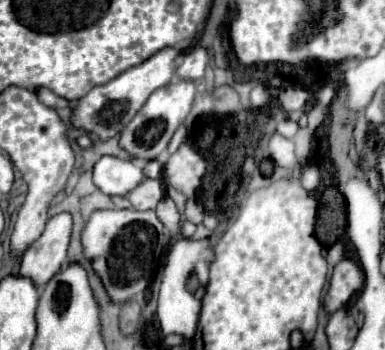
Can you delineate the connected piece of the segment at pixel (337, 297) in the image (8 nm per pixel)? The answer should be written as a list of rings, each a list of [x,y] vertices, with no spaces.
[[[342,259],[336,269],[334,275],[330,279],[330,287],[328,293],[324,297],[324,309],[328,313],[344,307],[348,303],[348,299],[364,285],[364,275],[360,271],[360,267],[354,261]]]

